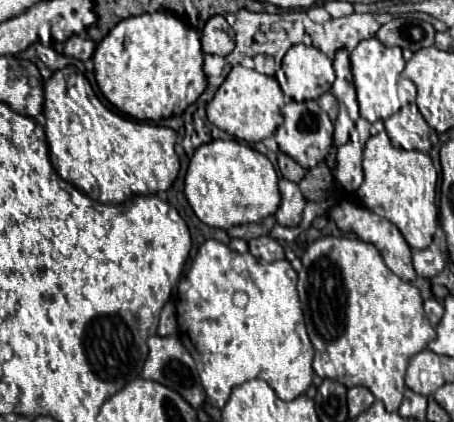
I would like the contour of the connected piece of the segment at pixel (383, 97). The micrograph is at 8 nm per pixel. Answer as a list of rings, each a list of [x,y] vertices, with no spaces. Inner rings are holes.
[[[372,37],[368,41],[358,43],[358,47],[350,53],[350,63],[352,63],[352,75],[354,75],[360,115],[366,121],[370,123],[384,121],[404,105],[415,102],[417,88],[402,74],[406,61],[402,57],[400,47],[386,47],[376,37]]]

